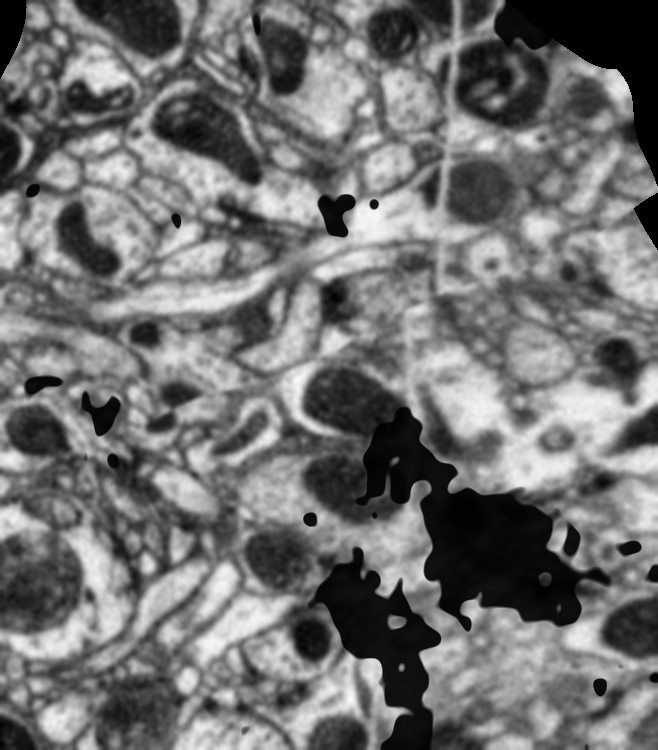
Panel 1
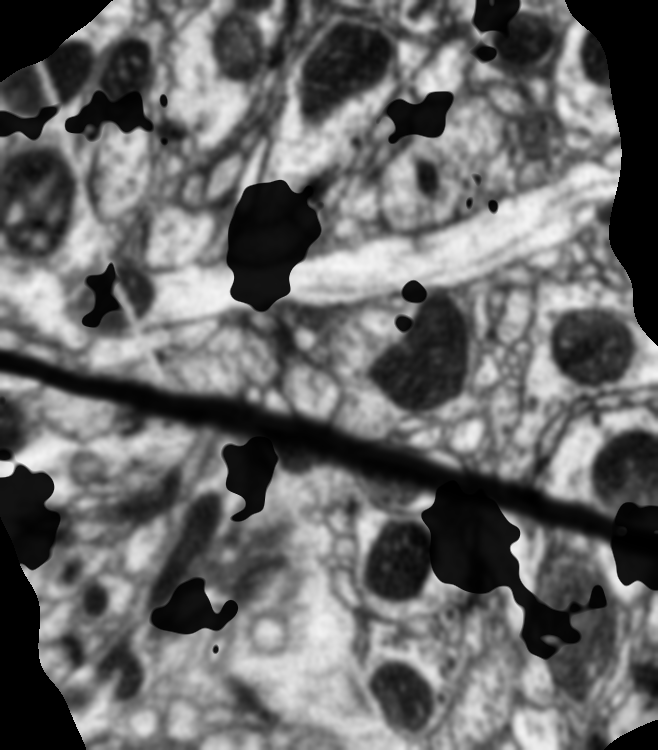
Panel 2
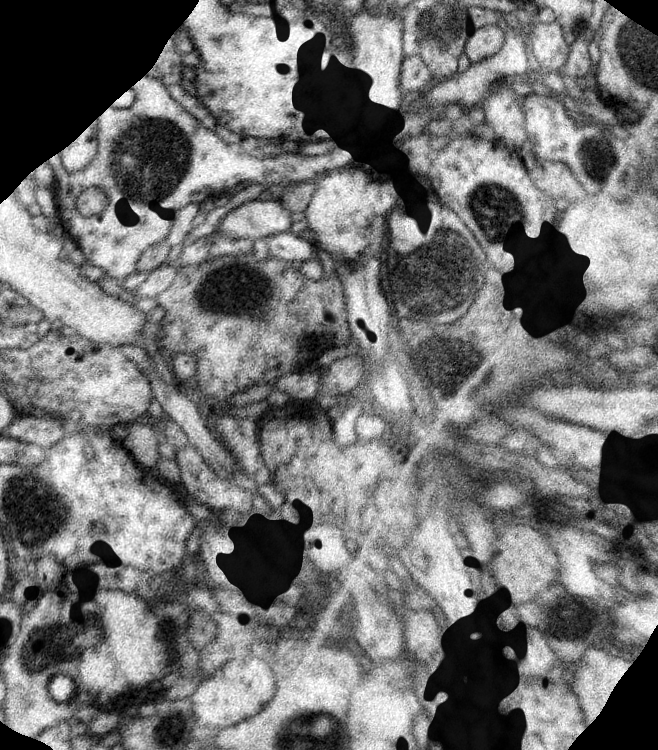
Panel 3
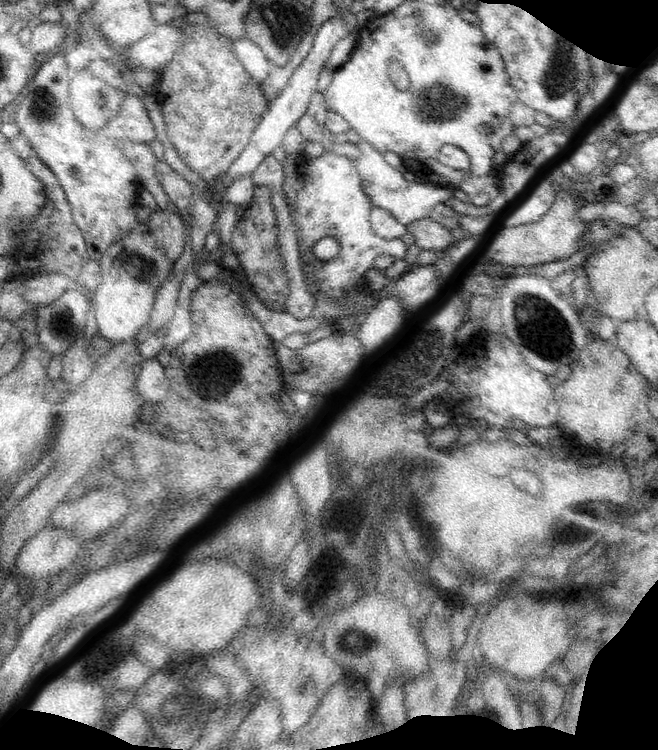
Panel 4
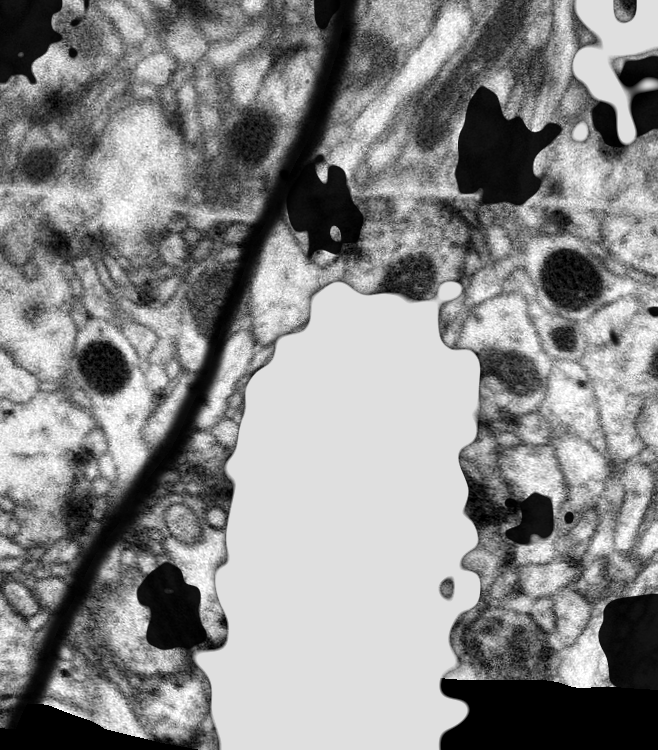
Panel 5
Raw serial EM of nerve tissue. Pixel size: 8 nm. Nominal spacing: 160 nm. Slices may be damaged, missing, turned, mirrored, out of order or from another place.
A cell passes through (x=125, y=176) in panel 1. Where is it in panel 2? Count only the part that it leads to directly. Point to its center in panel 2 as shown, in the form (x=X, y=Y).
(x=446, y=73)

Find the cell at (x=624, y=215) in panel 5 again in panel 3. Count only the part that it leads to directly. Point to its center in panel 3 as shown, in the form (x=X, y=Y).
(x=237, y=690)

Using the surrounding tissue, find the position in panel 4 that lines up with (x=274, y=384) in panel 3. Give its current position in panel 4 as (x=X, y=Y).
(x=256, y=299)

